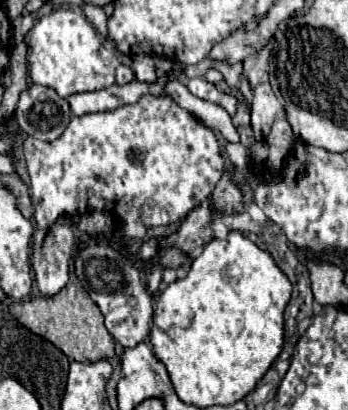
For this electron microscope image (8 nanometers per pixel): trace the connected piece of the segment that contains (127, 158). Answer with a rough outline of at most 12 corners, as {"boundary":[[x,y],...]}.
{"boundary":[[169,97],[27,137],[37,227],[107,209],[125,237],[183,219],[223,175]]}

